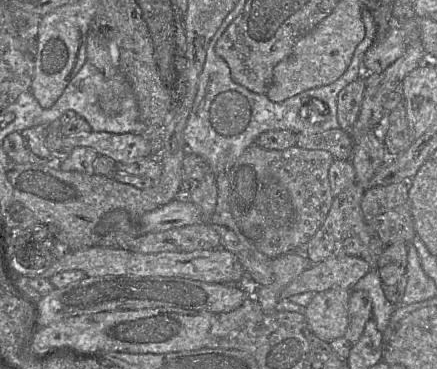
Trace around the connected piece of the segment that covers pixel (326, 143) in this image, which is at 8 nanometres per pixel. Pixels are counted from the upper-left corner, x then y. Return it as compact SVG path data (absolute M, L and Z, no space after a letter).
M338 127L316 134L296 134L296 145L304 149L326 150L335 159L350 160L354 142L349 131Z

